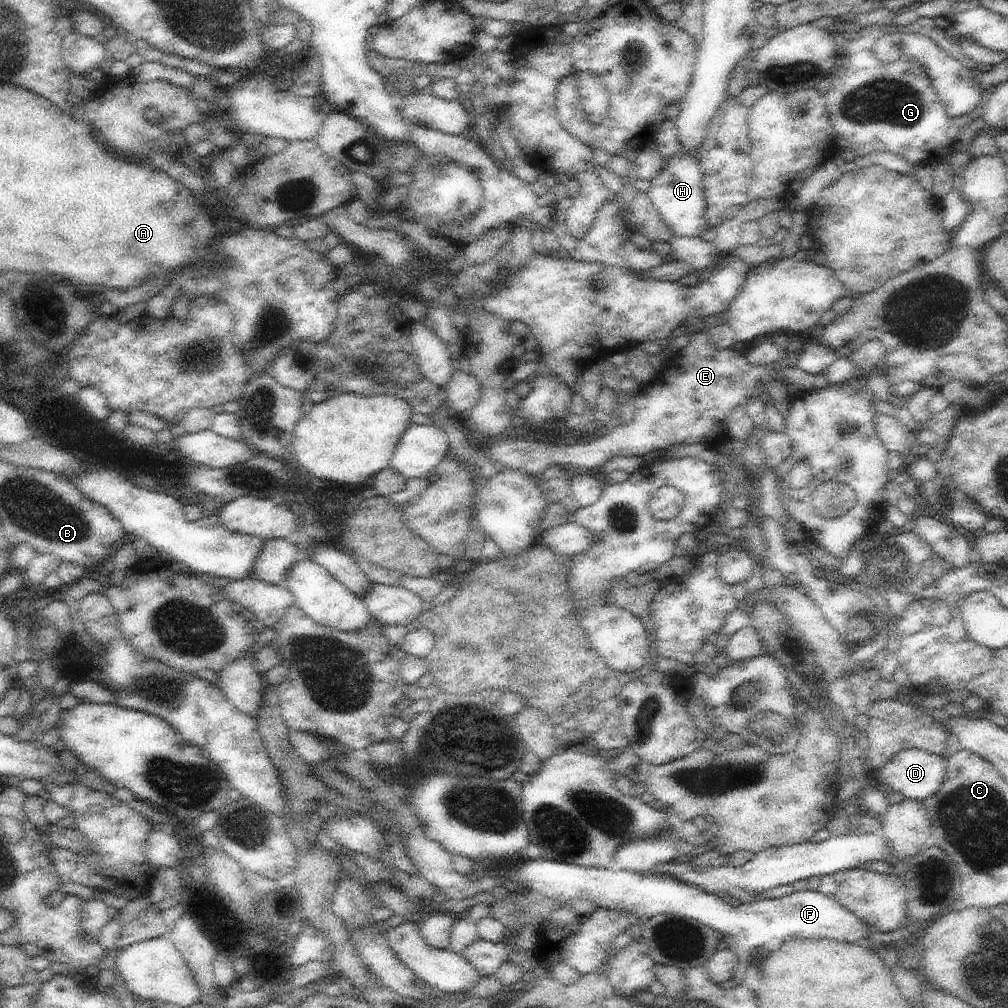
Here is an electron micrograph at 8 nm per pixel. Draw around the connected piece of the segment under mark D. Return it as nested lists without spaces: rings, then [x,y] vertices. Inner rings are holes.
[[[908,749],[895,754],[880,770],[875,771],[877,782],[886,791],[896,791],[906,798],[920,801],[926,800],[945,782],[948,761],[942,755],[924,749]]]

